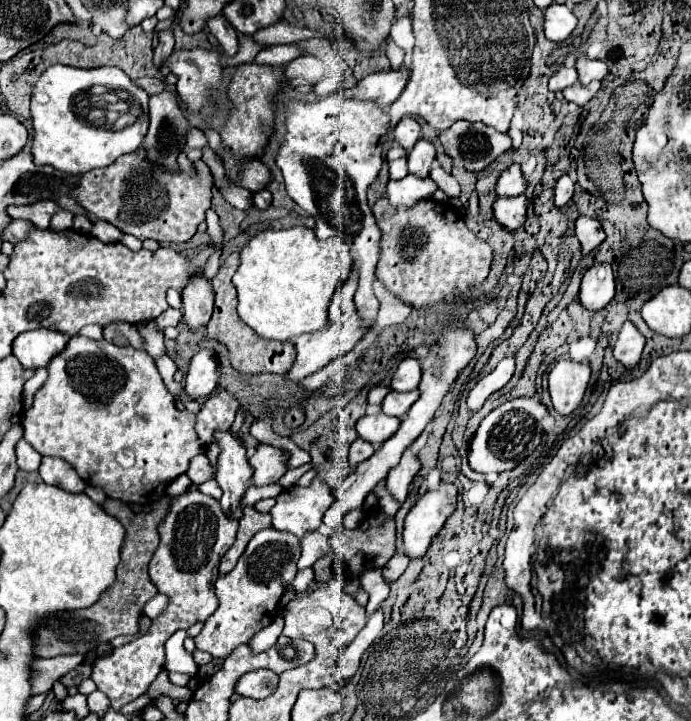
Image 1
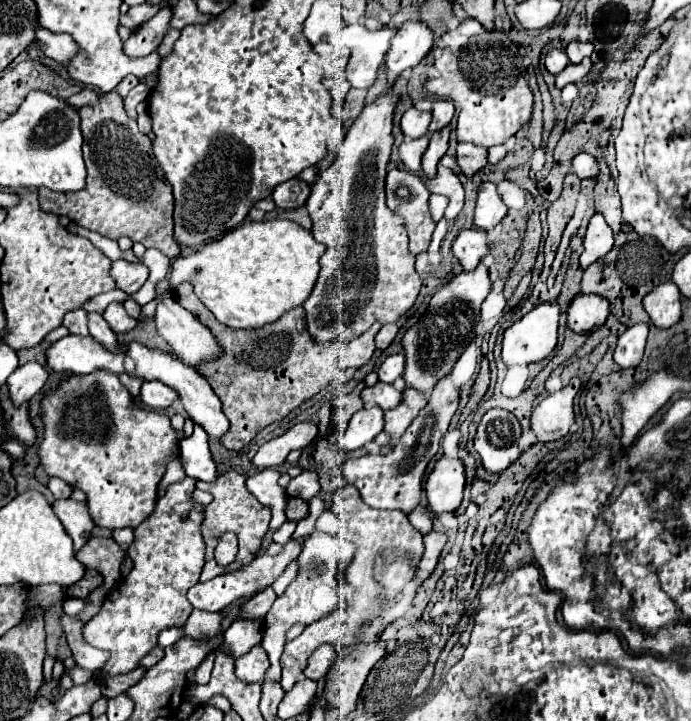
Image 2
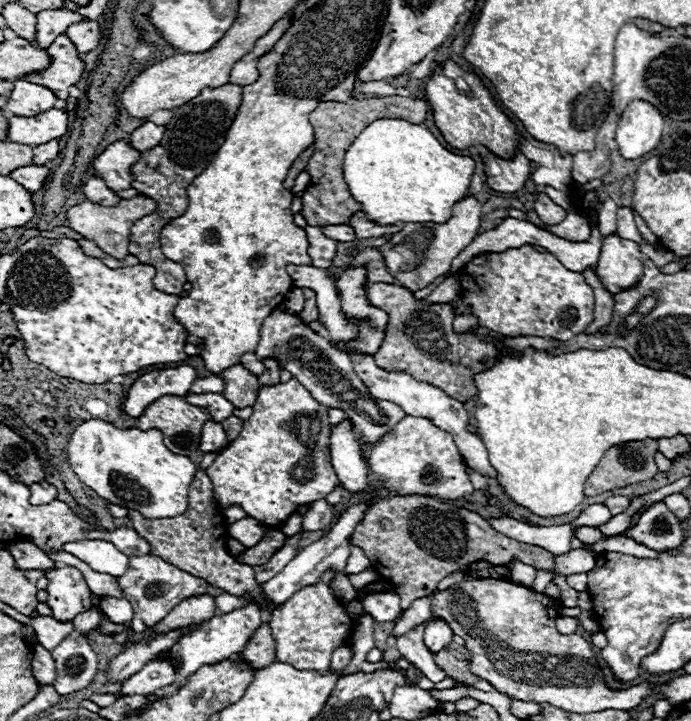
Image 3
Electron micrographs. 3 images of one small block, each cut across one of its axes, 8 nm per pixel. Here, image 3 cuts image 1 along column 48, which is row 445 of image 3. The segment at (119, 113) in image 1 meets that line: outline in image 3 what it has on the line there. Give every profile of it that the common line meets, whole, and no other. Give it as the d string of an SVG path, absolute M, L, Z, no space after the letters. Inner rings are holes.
M92 418L74 428L68 442L68 456L70 466L78 474L78 478L108 502L134 508L146 518L172 518L188 510L188 488L198 466L188 456L180 456L168 450L162 442L162 432L156 428L146 432L138 428L118 428L110 422Z

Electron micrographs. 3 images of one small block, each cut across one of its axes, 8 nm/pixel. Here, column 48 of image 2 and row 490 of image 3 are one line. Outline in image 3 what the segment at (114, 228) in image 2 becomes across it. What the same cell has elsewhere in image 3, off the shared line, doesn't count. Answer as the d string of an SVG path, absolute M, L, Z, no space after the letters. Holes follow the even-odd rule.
M206 470L196 472L192 486L190 486L190 492L188 492L188 510L184 514L174 516L174 518L150 520L150 518L144 518L136 510L128 510L128 518L132 522L132 528L144 540L148 540L154 556L160 556L164 562L174 564L180 570L186 570L194 576L204 578L206 582L210 582L216 588L226 590L228 594L242 596L242 594L250 592L256 598L260 598L260 588L258 588L256 578L254 578L254 568L244 566L240 562L234 562L234 558L226 550L228 522L226 522L220 506L216 506L216 502L214 502L212 482L210 482Z

